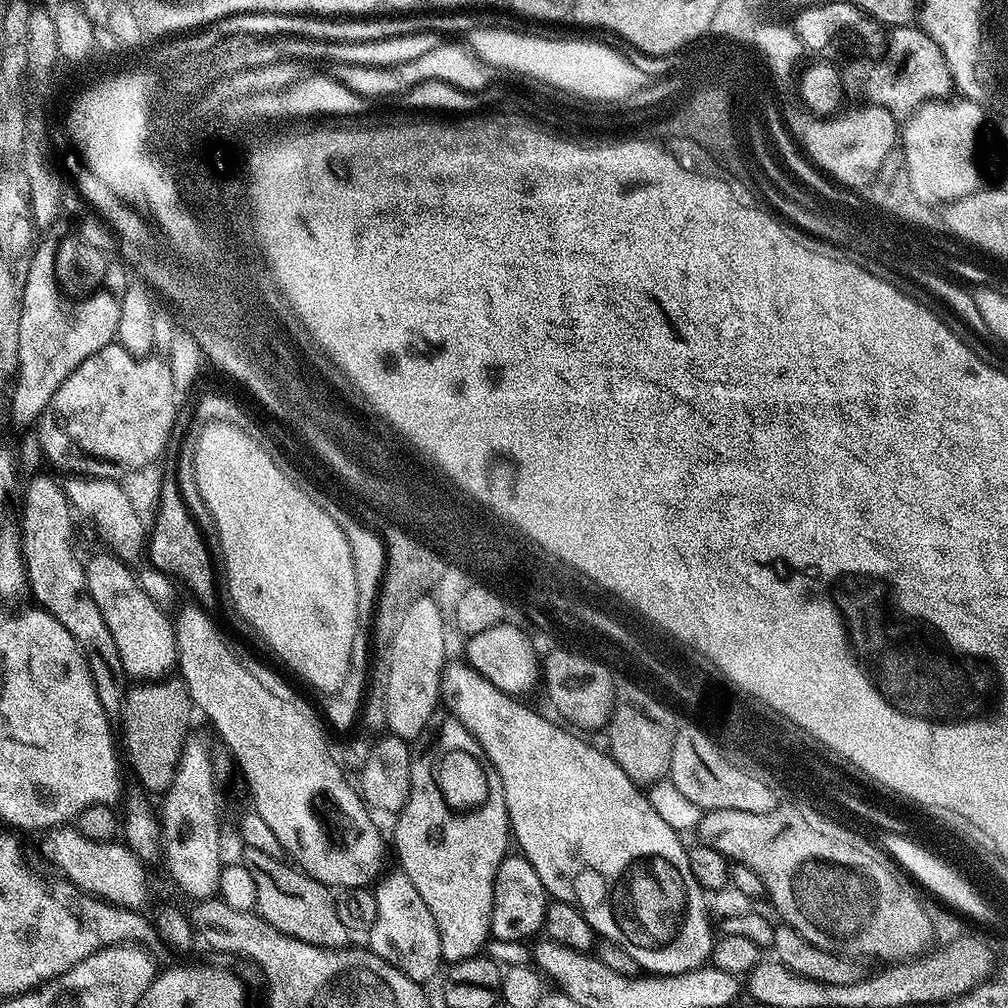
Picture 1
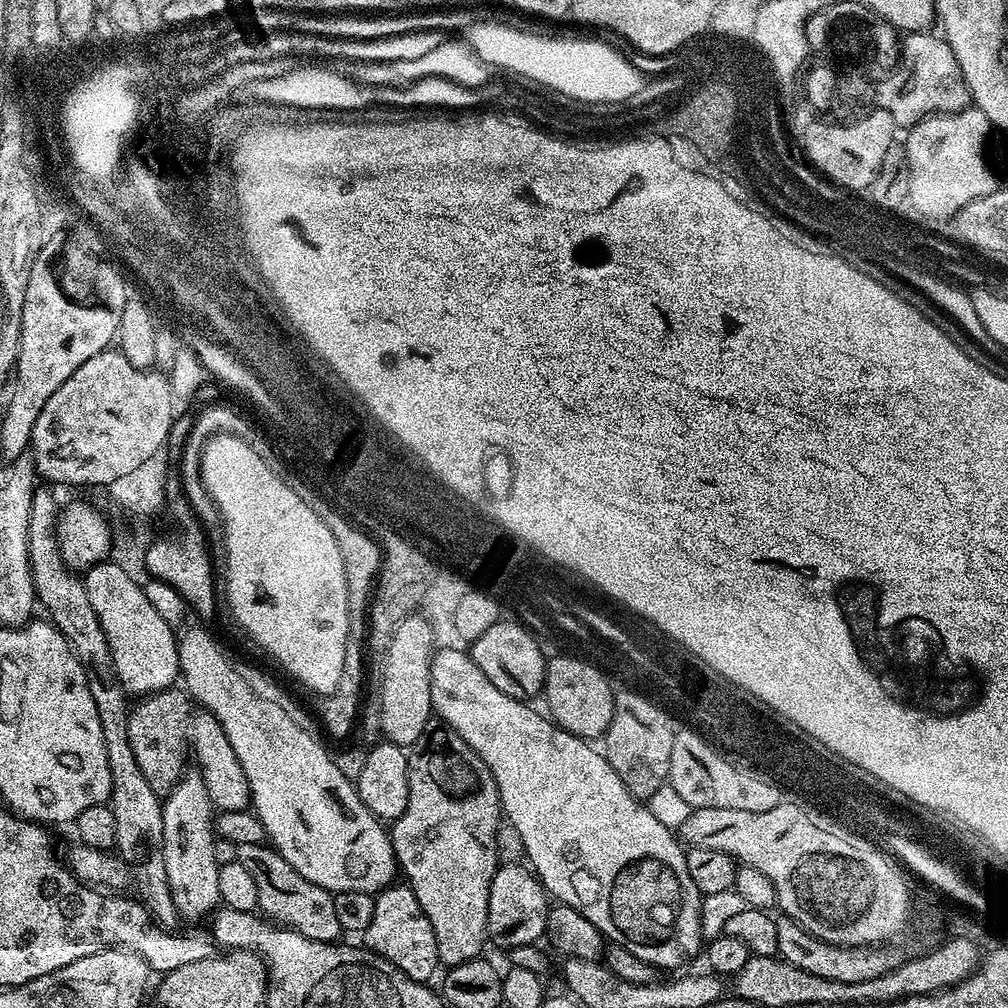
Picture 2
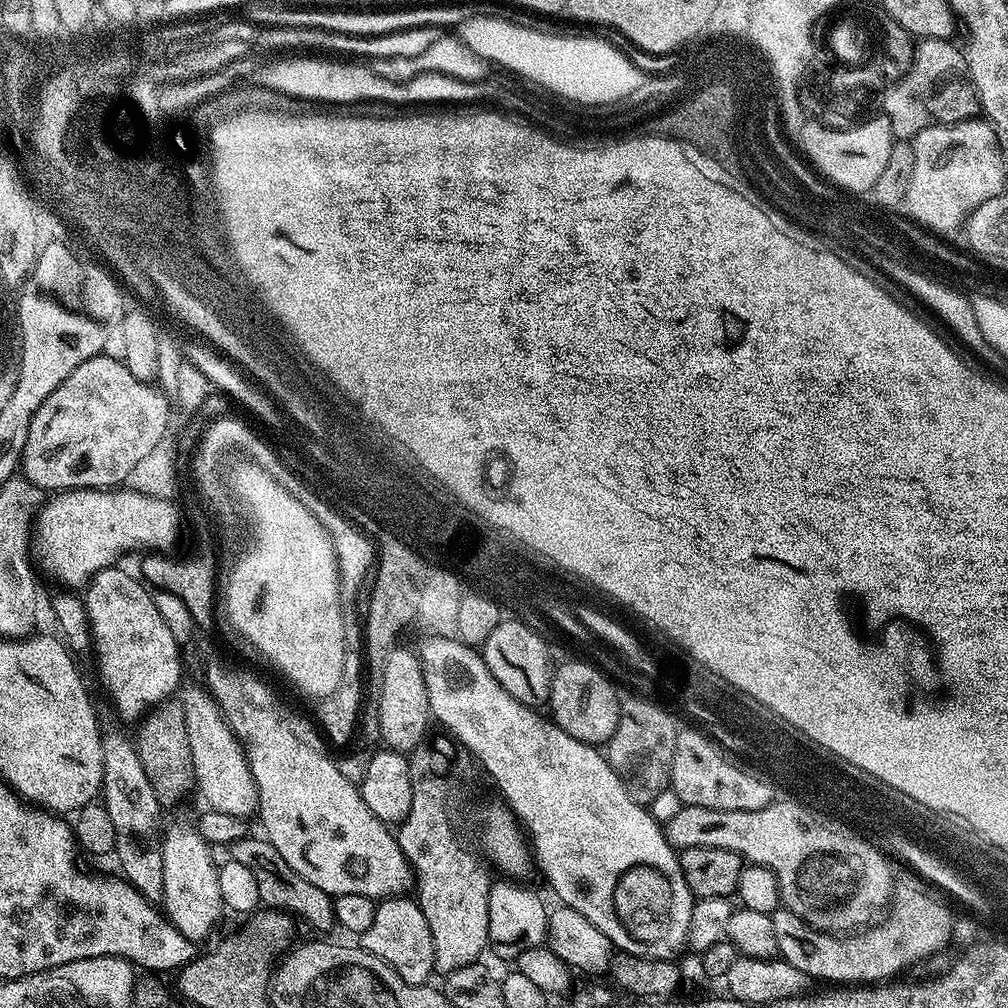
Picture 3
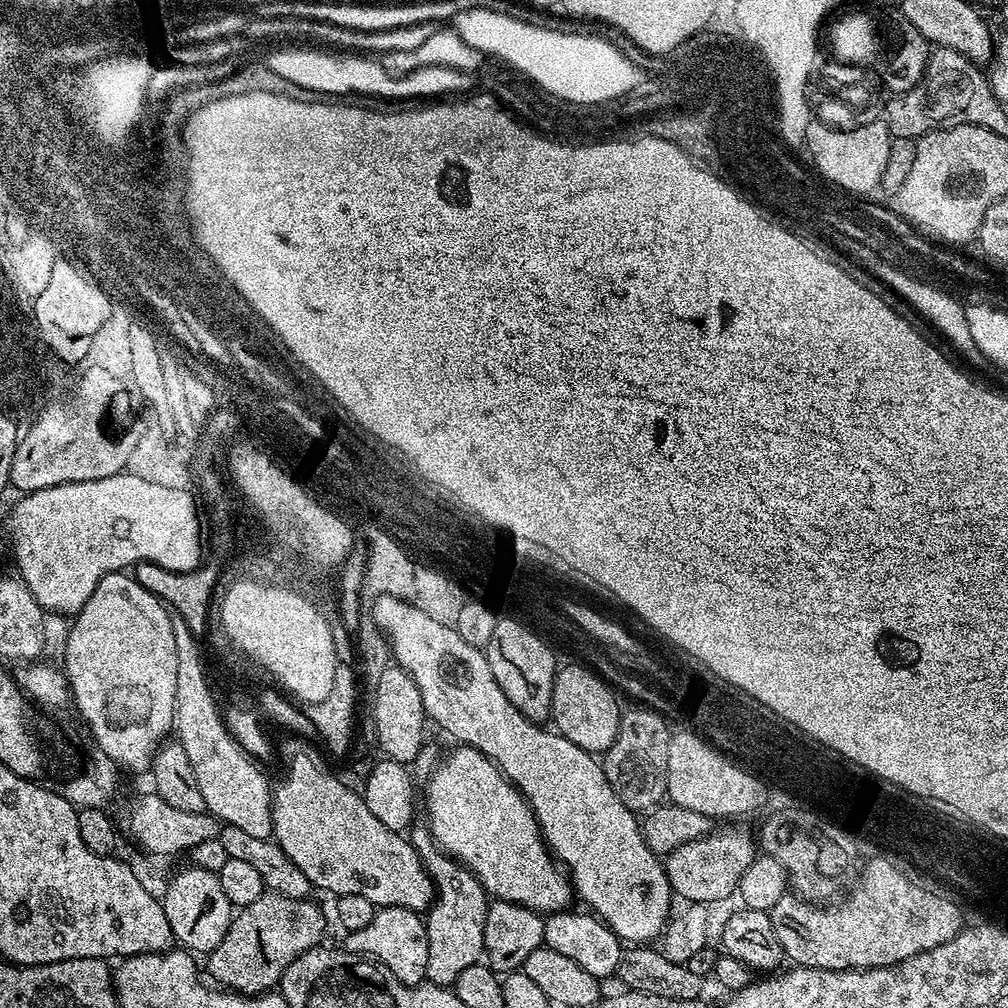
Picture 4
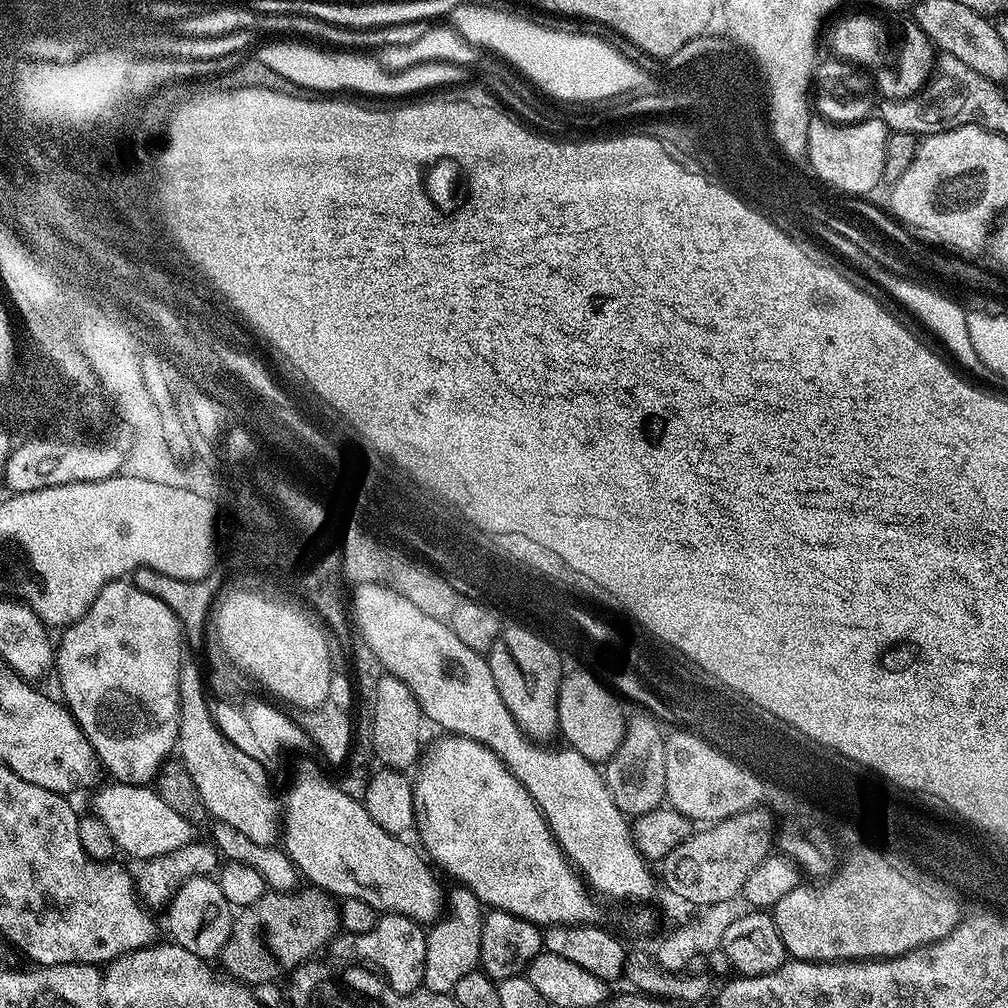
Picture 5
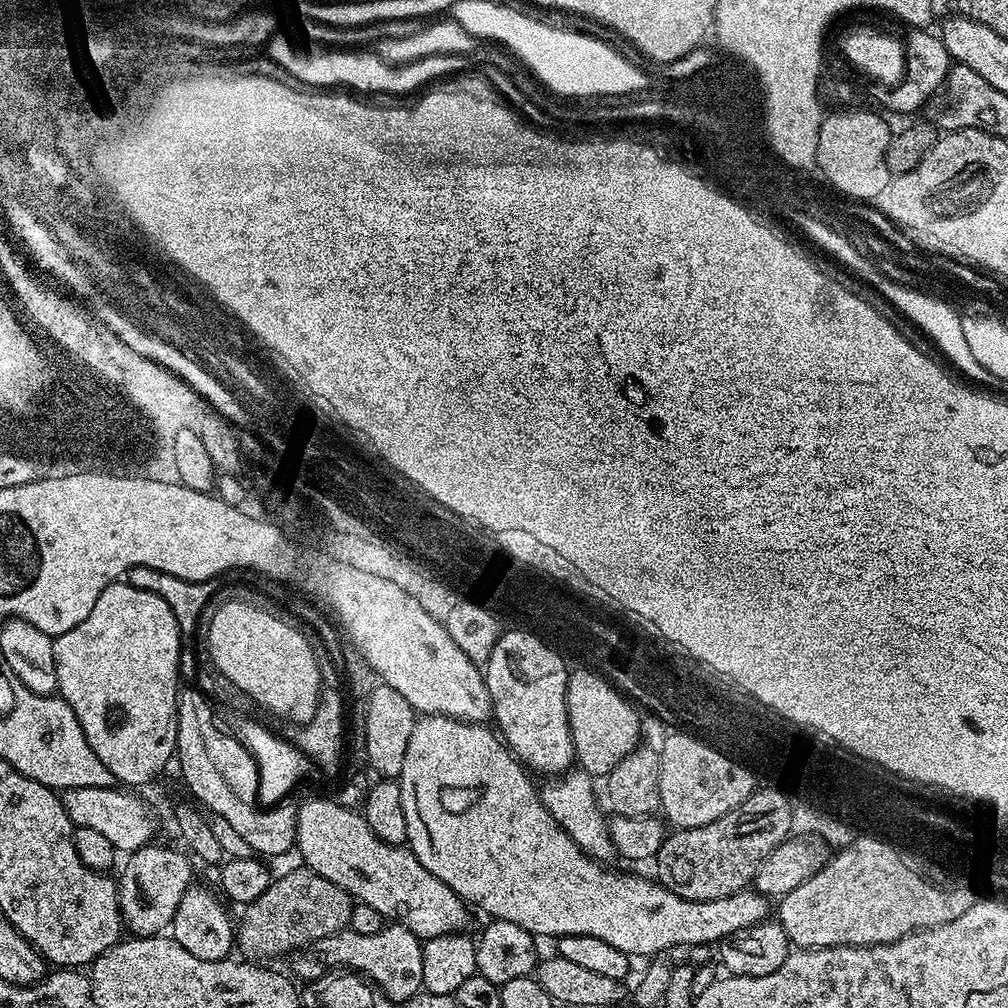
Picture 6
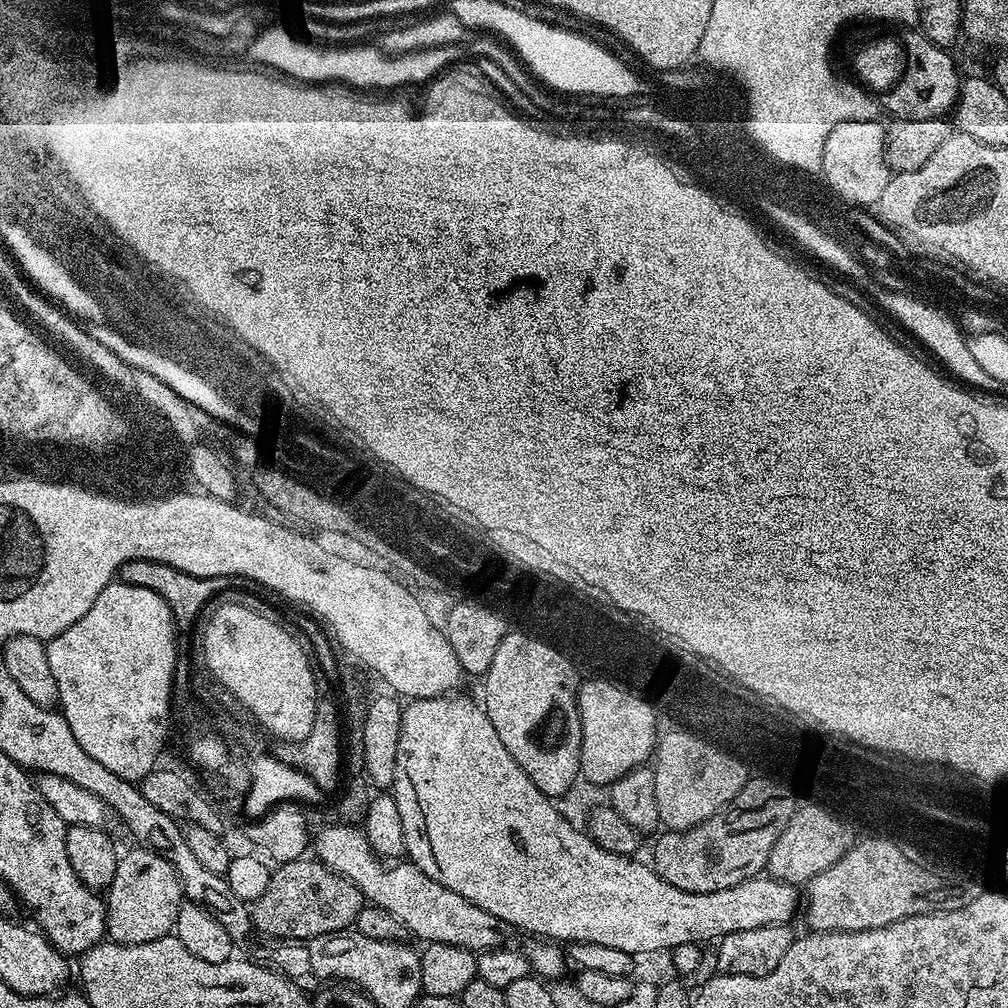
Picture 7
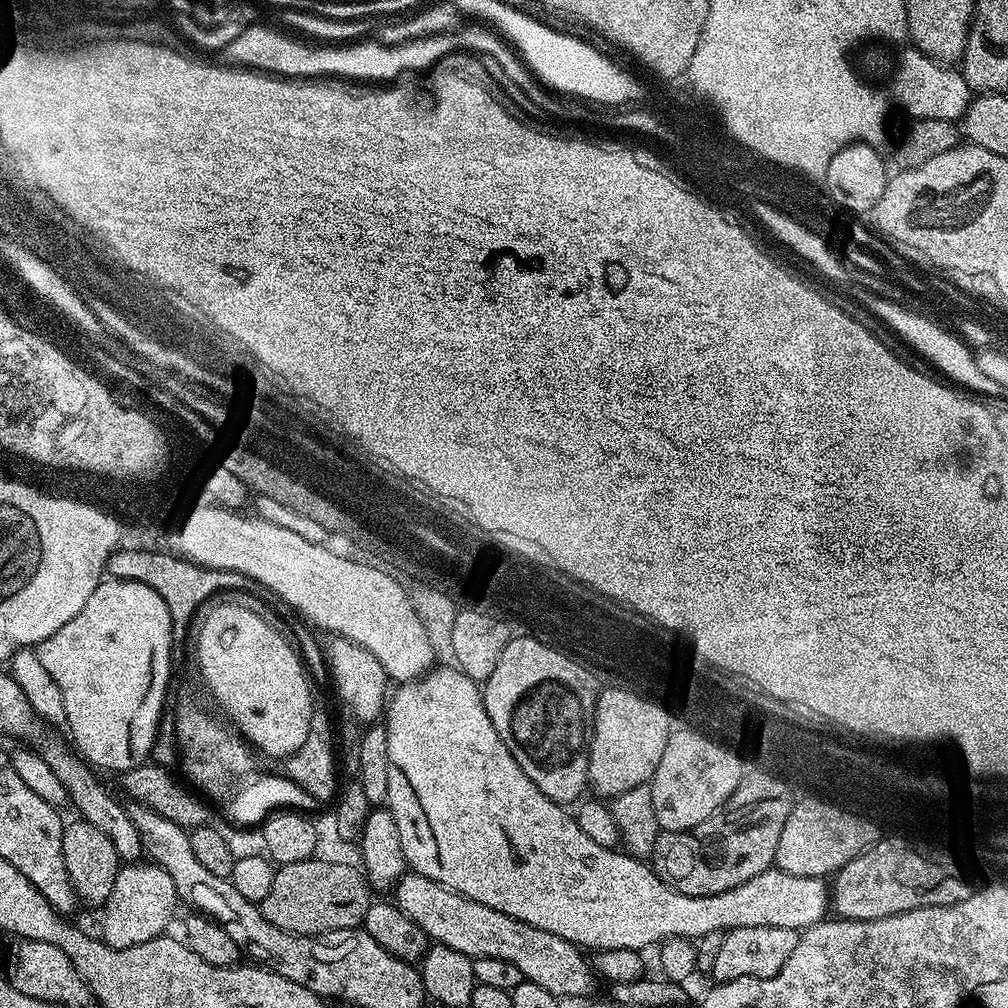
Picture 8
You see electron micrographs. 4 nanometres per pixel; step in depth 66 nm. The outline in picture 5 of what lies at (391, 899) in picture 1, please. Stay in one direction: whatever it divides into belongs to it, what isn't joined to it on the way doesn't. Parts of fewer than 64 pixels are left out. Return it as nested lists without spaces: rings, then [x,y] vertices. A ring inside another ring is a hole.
[[[396,912],[381,915],[380,920],[366,934],[344,932],[332,937],[330,949],[340,962],[363,962],[371,966],[394,990],[419,992],[426,970],[426,932],[421,925]]]

